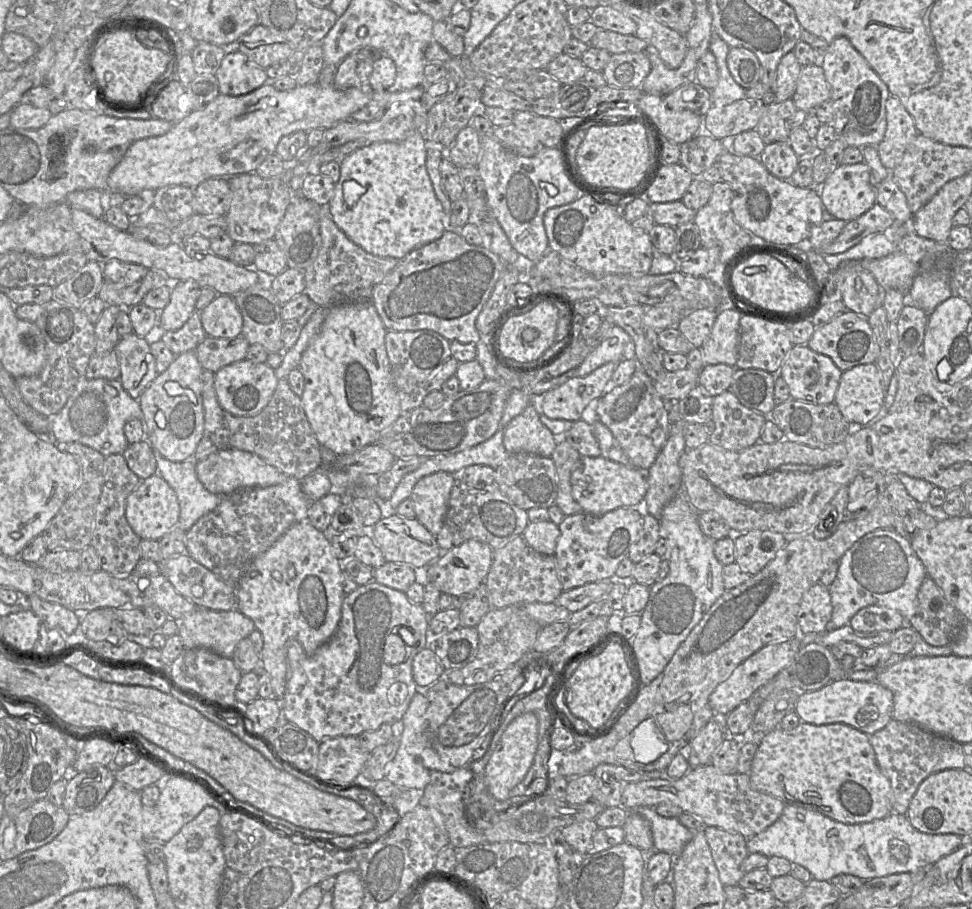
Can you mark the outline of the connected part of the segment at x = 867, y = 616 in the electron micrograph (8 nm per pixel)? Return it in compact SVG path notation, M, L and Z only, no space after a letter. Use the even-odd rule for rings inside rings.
M876 605L860 609L848 623L858 632L895 632L905 624L905 618L897 610Z

